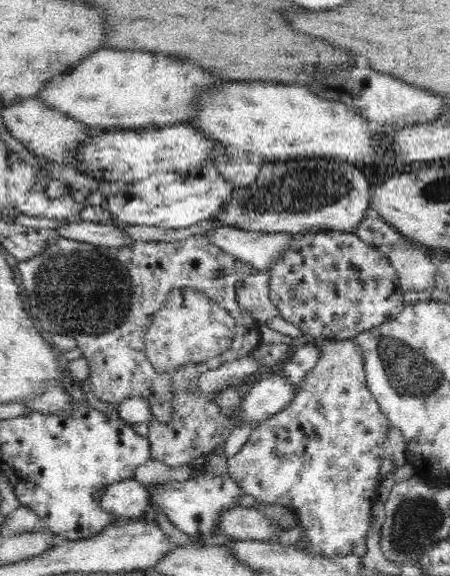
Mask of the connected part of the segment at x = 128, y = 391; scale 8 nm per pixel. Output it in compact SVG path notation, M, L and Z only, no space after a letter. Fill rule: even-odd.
M58 236L54 240L54 244L50 246L51 248L41 256L35 257L30 260L22 260L18 261L17 269L21 276L22 282L22 293L20 297L22 300L26 302L26 309L30 311L30 314L34 314L34 318L38 318L38 326L42 326L42 330L46 332L46 336L50 336L53 333L66 335L69 338L72 338L76 342L76 348L80 350L82 358L86 358L89 362L90 374L88 377L90 390L96 394L96 398L100 398L103 403L109 402L114 406L118 404L122 404L124 400L128 400L128 398L143 398L150 402L152 405L152 413L156 415L157 421L162 424L170 424L172 420L174 420L174 406L176 406L176 401L174 401L174 396L176 394L180 394L180 392L201 392L200 390L200 376L202 374L206 374L206 372L212 372L212 370L216 370L216 368L220 368L222 364L226 364L226 362L234 362L242 357L248 357L252 355L252 352L263 344L262 342L262 332L260 332L260 323L252 317L252 313L250 311L244 311L242 309L242 305L240 305L240 301L238 301L238 293L236 293L236 284L243 278L250 276L250 274L254 274L256 272L256 268L252 263L248 261L242 261L242 259L238 259L237 256L231 254L230 252L225 252L222 248L220 248L216 243L212 243L208 237L203 236L192 236L190 238L186 238L186 240L174 241L174 242L144 242L143 240L135 241L132 246L128 246L128 249L110 249L100 246L94 246L88 244L87 242L80 242L76 240L72 240L66 237ZM174 290L190 290L192 292L198 292L202 296L206 295L208 300L218 303L222 308L225 308L232 317L235 318L235 333L231 340L231 345L221 354L204 362L197 363L188 363L184 365L180 365L178 369L178 382L174 382L172 380L172 375L170 374L160 374L156 368L154 368L154 364L148 360L148 354L146 354L146 332L150 328L150 325L153 323L154 315L162 308L168 300L170 300L170 294Z

